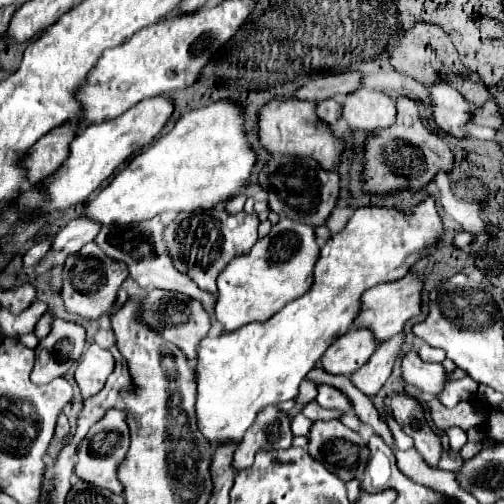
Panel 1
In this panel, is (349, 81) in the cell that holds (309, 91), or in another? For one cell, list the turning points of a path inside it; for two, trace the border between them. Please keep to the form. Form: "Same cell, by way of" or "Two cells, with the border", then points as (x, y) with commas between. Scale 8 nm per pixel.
Same cell, by way of (329, 90)

